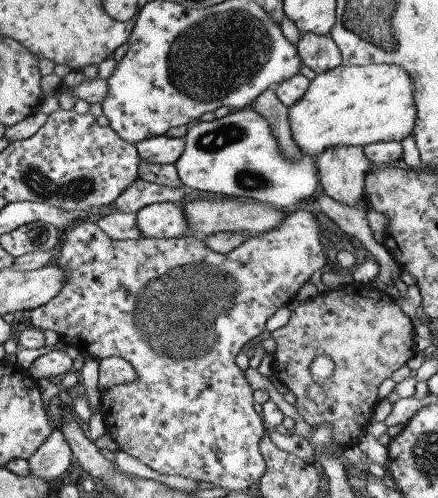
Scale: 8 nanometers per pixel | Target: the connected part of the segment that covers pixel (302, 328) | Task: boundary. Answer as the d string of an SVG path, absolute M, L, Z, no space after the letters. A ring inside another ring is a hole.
M353 281L350 284L343 285L341 288L337 288L336 290L327 290L321 294L317 294L314 298L309 298L304 302L301 302L299 306L290 313L290 319L287 324L277 328L276 330L270 330L269 337L271 337L276 343L276 349L270 357L270 361L272 363L271 370L273 371L275 378L278 378L279 383L281 383L281 385L285 385L285 387L295 396L294 407L297 409L297 413L301 416L301 419L307 422L307 425L310 425L311 428L319 424L329 424L332 427L332 440L335 440L337 445L345 448L347 446L357 444L359 437L366 433L365 428L372 419L374 405L379 401L377 398L377 387L381 385L381 381L383 381L386 377L390 377L390 375L394 371L397 371L397 369L399 369L402 365L406 365L406 361L415 354L416 348L413 341L414 330L415 328L411 326L411 320L409 320L409 318L401 312L399 306L395 304L395 301L390 298L389 295L385 292L376 290L369 284L358 284ZM321 355L331 359L331 363L333 363L333 370L329 377L319 381L309 372L309 365L313 363L313 359L315 359L315 357L321 357Z

